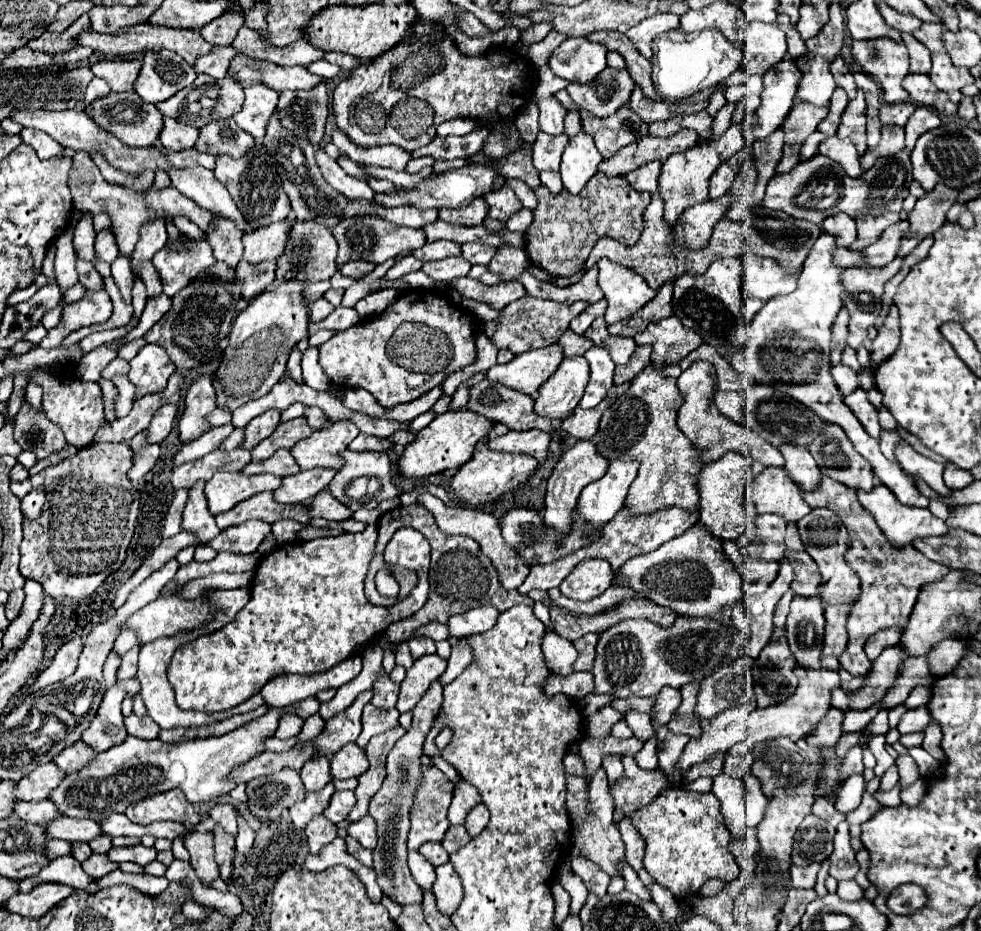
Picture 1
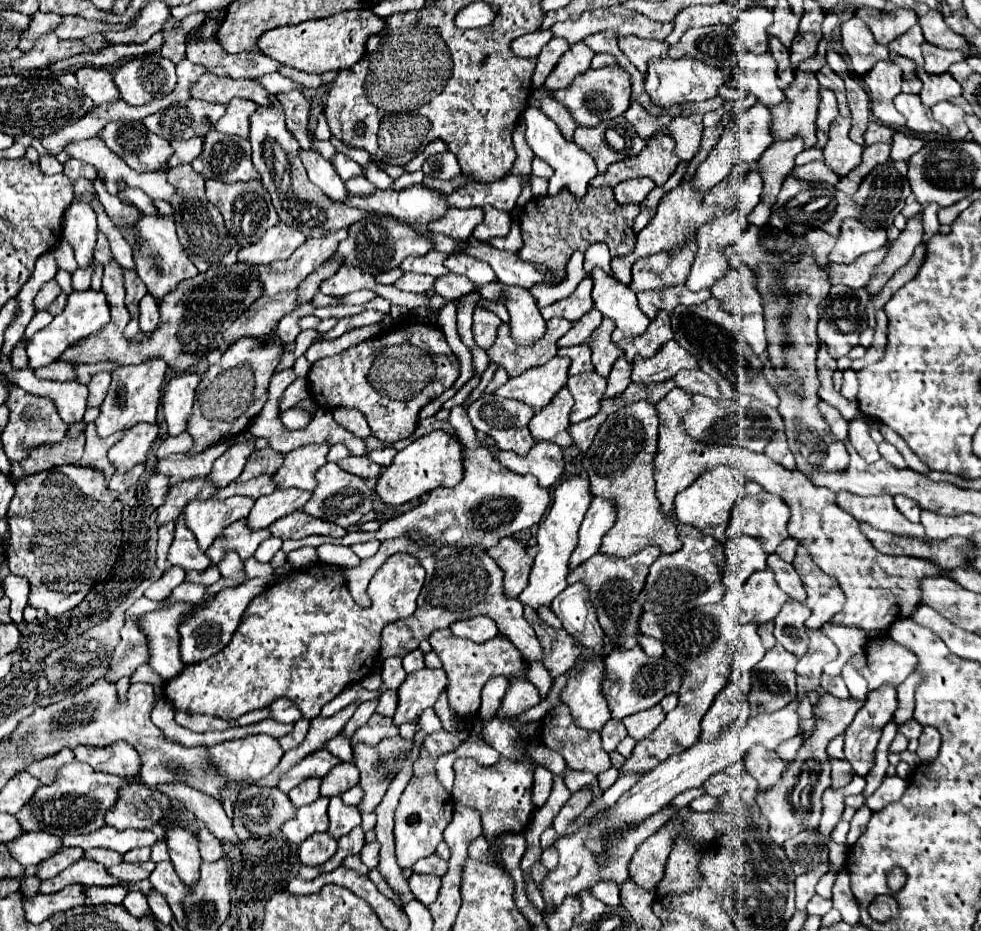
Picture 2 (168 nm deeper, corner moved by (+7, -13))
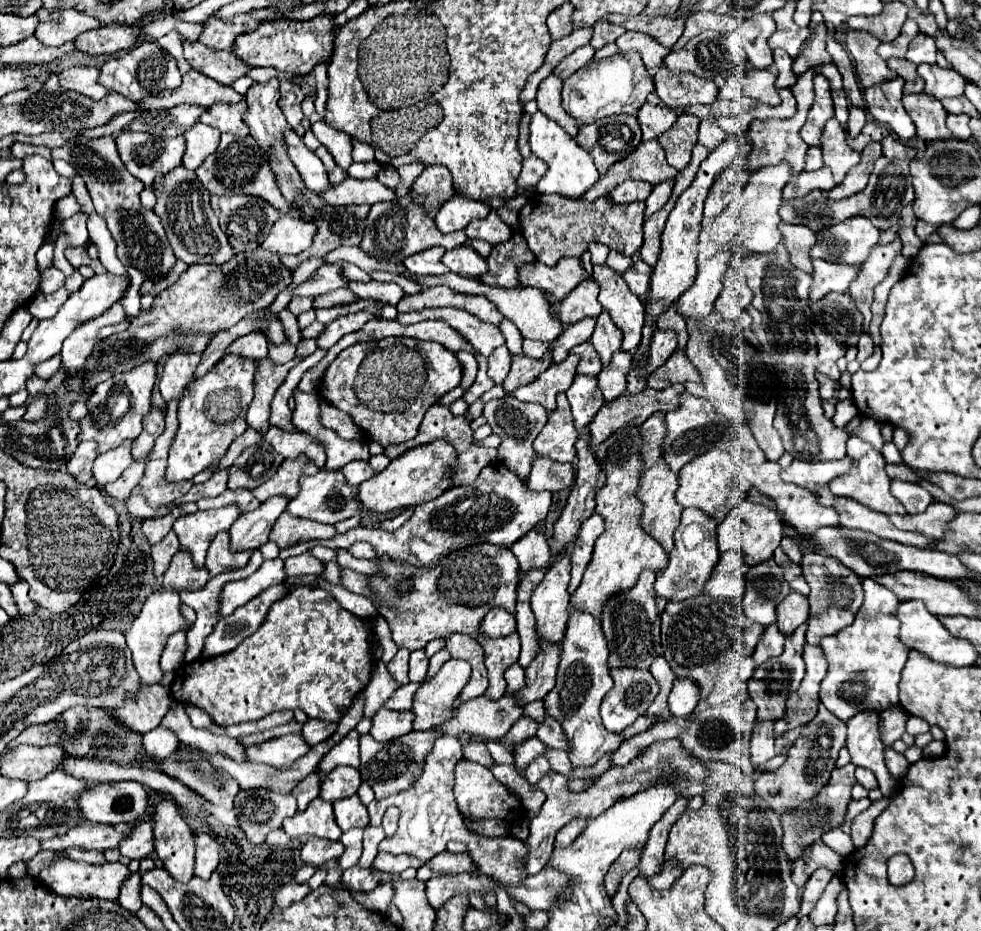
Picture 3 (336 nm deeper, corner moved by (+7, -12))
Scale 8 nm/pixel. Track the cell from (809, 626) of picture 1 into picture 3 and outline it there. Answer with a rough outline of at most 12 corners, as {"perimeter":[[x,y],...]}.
{"perimeter":[[790,592],[776,608],[778,628],[790,636],[808,620],[808,598]]}

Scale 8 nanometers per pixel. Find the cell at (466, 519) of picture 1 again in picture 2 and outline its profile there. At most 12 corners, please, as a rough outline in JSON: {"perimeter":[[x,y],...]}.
{"perimeter":[[504,537],[486,553],[504,571],[504,597],[518,597],[532,567],[528,547]]}

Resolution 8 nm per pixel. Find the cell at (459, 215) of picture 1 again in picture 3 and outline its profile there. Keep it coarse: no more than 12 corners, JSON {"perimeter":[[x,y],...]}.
{"perimeter":[[454,196],[434,220],[442,232],[488,216],[486,202]]}

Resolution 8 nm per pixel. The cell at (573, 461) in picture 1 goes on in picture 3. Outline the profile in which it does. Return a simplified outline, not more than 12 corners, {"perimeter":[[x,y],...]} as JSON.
{"perimeter":[[570,554],[532,594],[538,644],[560,644],[570,616]]}

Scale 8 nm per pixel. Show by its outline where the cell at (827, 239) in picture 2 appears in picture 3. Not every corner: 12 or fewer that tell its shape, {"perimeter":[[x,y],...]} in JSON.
{"perimeter":[[782,222],[782,242],[794,268],[812,272],[814,232]]}

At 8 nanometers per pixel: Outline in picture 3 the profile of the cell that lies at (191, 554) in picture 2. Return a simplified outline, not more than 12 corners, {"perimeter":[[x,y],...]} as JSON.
{"perimeter":[[176,552],[162,576],[166,590],[200,590],[210,580],[188,552]]}

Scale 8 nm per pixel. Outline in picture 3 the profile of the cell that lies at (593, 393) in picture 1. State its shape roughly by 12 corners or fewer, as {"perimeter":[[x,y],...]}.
{"perimeter":[[576,376],[566,396],[578,432],[604,406],[594,376]]}

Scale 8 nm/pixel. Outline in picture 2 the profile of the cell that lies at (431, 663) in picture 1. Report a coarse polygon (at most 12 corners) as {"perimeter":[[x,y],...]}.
{"perimeter":[[420,669],[398,687],[394,725],[416,723],[448,685],[444,669]]}

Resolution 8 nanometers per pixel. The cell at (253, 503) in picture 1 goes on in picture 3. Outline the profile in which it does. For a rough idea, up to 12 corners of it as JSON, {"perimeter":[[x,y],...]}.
{"perimeter":[[220,532],[206,556],[210,576],[244,568],[250,552],[230,552]]}

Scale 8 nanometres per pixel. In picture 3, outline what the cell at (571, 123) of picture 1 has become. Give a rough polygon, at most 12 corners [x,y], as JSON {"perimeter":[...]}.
{"perimeter":[[556,74],[538,86],[538,110],[556,120],[570,136],[578,122],[564,112]]}

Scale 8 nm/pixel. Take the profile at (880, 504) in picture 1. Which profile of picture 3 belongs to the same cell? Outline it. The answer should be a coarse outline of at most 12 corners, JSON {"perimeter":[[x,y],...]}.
{"perimeter":[[852,436],[852,472],[828,484],[882,514],[906,514],[890,494],[886,462]]}

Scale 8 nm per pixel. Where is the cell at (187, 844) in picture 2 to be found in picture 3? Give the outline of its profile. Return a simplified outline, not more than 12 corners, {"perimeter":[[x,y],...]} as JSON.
{"perimeter":[[176,802],[152,820],[156,856],[172,878],[194,876],[194,834]]}

